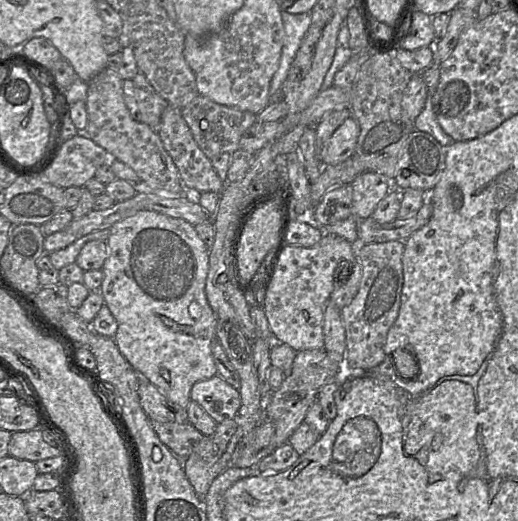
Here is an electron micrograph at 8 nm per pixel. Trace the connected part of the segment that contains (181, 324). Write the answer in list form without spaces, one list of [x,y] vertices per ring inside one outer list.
[[[151,210],[138,211],[135,215],[116,222],[109,230],[109,237],[106,241],[108,257],[102,267],[103,280],[100,292],[103,296],[104,304],[107,305],[117,322],[117,331],[113,339],[121,354],[139,375],[145,377],[151,384],[156,386],[169,401],[185,409],[191,400],[190,392],[192,386],[198,381],[210,379],[217,375],[217,368],[211,351],[212,341],[216,337],[216,320],[205,293],[209,268],[209,248],[189,222]]]

